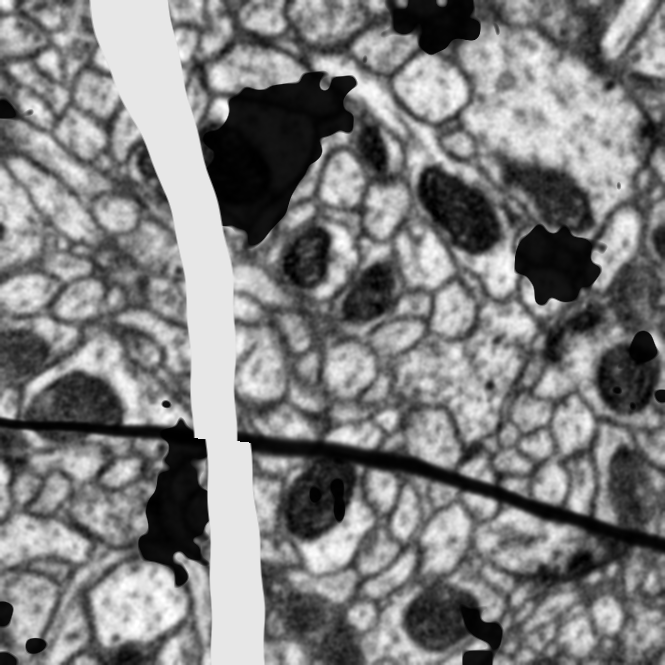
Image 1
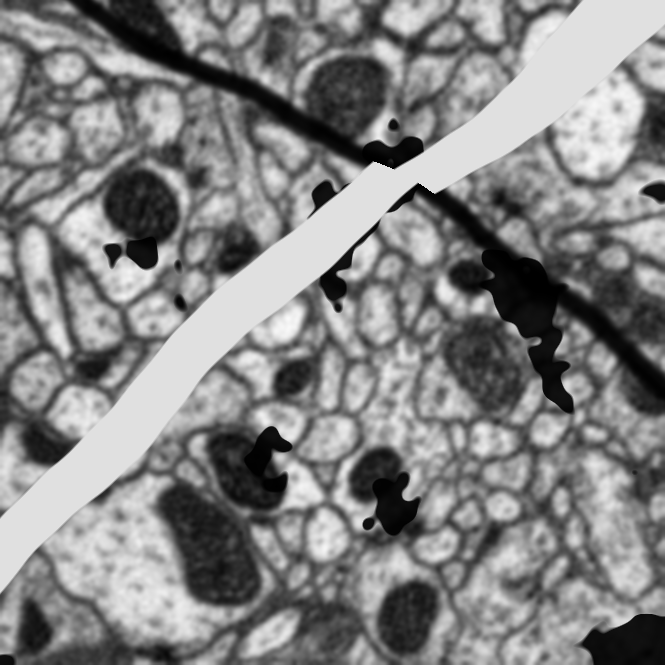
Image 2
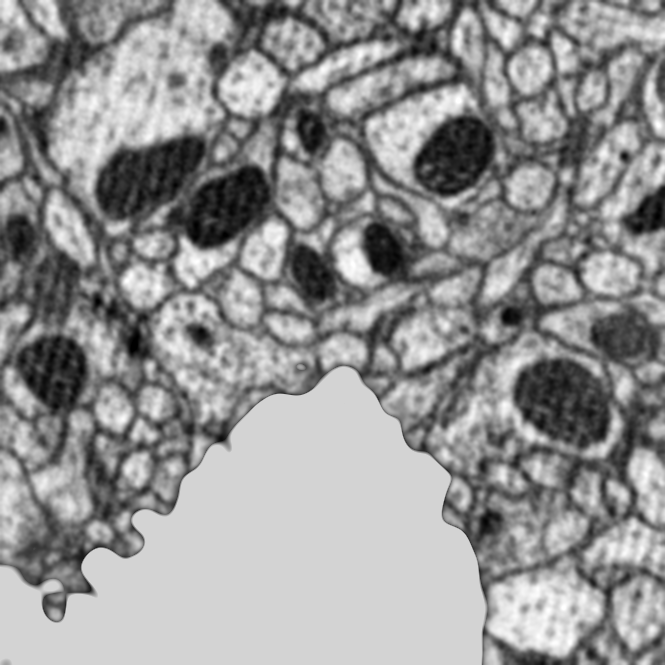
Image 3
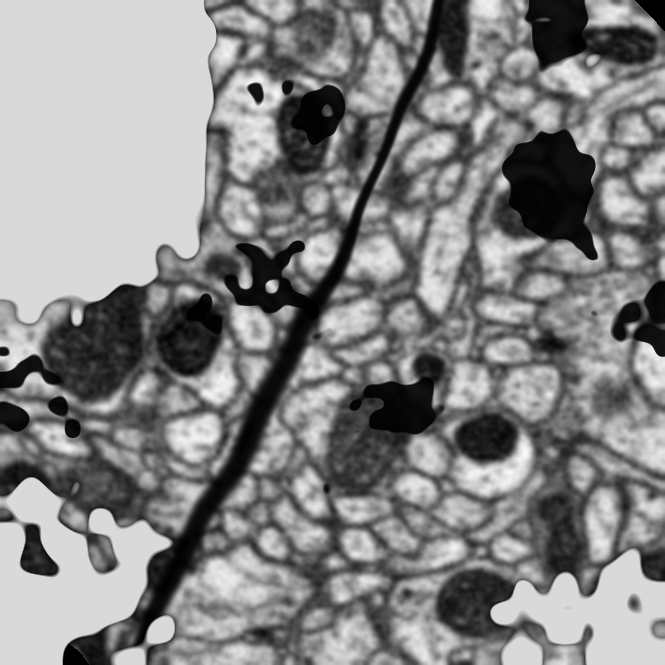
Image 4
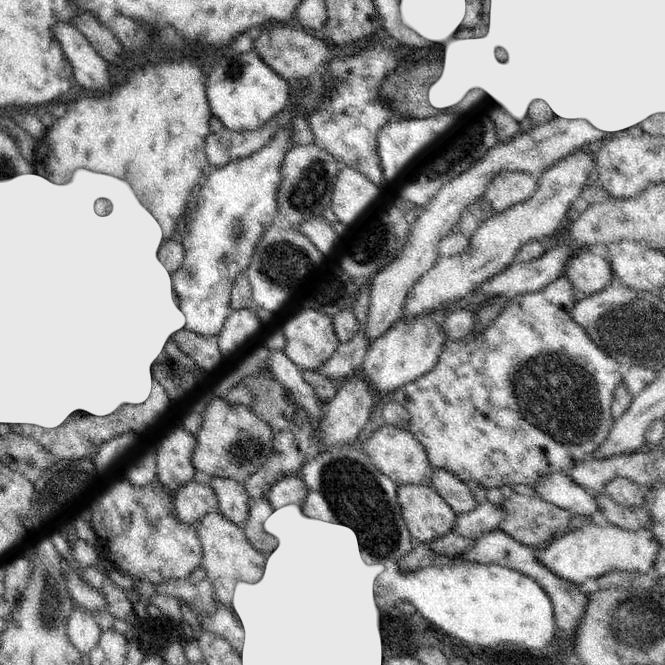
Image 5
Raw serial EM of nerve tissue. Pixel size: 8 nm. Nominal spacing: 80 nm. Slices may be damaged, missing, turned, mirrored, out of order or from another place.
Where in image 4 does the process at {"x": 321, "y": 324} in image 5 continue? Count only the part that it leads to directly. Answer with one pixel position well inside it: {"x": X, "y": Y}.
{"x": 344, "y": 323}

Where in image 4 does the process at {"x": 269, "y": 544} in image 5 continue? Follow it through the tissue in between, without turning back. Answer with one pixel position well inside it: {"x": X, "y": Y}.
{"x": 412, "y": 487}

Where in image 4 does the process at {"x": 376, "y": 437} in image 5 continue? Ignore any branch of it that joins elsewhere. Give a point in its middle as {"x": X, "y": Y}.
{"x": 471, "y": 385}

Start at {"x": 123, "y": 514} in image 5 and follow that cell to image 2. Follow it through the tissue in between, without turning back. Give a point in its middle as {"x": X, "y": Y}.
{"x": 611, "y": 498}

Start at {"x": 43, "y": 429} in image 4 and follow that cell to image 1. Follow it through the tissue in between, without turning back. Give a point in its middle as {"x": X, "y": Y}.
{"x": 621, "y": 239}

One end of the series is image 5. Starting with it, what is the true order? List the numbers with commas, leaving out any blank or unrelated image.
5, 1, 3, 2, 4

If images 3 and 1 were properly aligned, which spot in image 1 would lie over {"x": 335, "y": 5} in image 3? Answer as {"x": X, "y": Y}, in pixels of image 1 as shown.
{"x": 339, "y": 8}

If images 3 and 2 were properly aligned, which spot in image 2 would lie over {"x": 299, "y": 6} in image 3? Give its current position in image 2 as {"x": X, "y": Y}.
{"x": 1, "y": 380}

